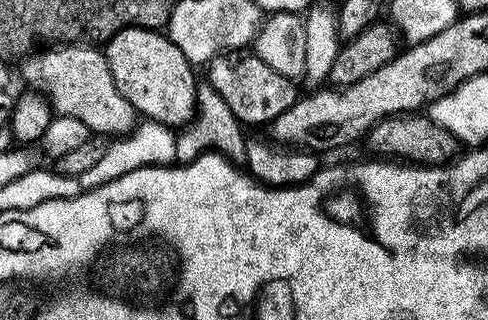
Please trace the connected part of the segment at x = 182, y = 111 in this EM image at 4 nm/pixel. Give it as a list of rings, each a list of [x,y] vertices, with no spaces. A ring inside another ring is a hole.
[[[139,26],[123,27],[105,44],[103,51],[118,92],[138,115],[172,128],[191,122],[197,106],[195,68],[167,35]]]

